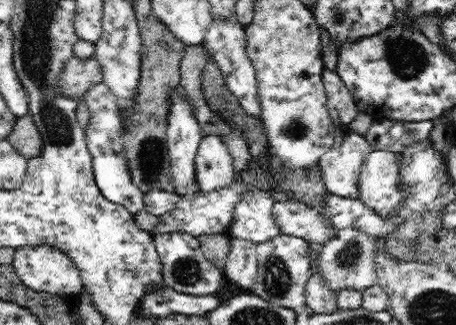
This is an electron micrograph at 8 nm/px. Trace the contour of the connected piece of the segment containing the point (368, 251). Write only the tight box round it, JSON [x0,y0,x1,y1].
[317,228,378,293]

